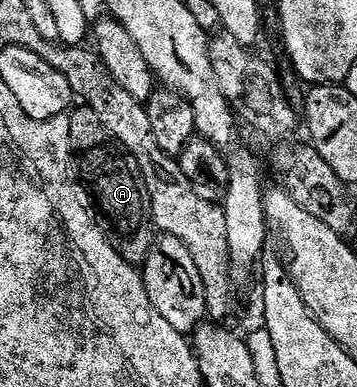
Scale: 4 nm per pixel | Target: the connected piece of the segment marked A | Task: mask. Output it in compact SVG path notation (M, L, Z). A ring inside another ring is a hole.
M89 106L77 107L69 115L71 149L78 174L93 200L99 227L126 263L142 265L157 238L157 228L151 221L151 198L145 177L131 150L109 133L100 115Z

